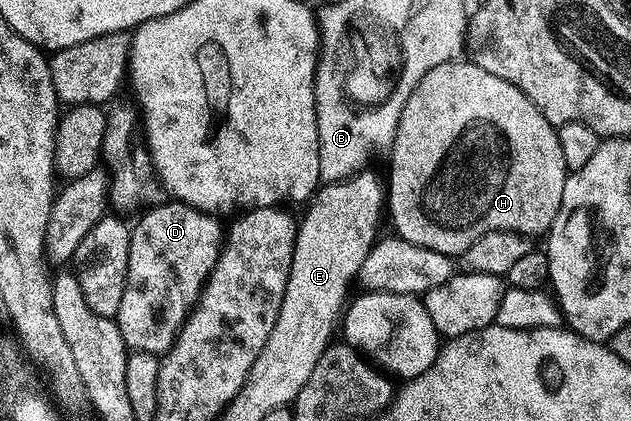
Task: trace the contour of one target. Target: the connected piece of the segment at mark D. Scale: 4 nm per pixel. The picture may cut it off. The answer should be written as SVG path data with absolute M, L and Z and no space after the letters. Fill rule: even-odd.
M168 199L165 205L154 205L139 218L141 221L136 226L131 226L132 238L128 252L126 283L122 291L122 303L114 320L129 350L137 349L163 355L176 342L180 328L188 320L192 306L204 290L204 284L208 282L208 276L212 274L216 260L220 258L222 225L220 229L219 223L216 222L219 220L213 214L203 213L201 209L184 205L175 199Z

